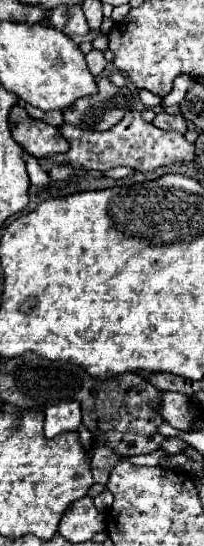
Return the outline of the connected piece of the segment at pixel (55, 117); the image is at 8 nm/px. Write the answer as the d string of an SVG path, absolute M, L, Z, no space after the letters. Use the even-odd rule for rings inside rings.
M25 104L25 110L35 120L41 120L41 122L47 122L47 124L53 124L53 126L61 126L63 124L63 114L61 112L43 112L43 110L37 110L37 108L29 106L29 104Z

